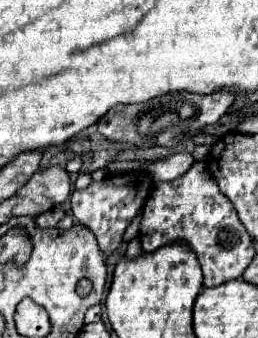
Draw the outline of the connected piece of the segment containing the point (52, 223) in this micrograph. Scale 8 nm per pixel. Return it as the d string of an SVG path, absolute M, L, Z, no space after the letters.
M56 207L48 213L42 213L42 215L38 215L38 227L42 229L56 227L64 215L66 215L66 211L60 207Z

